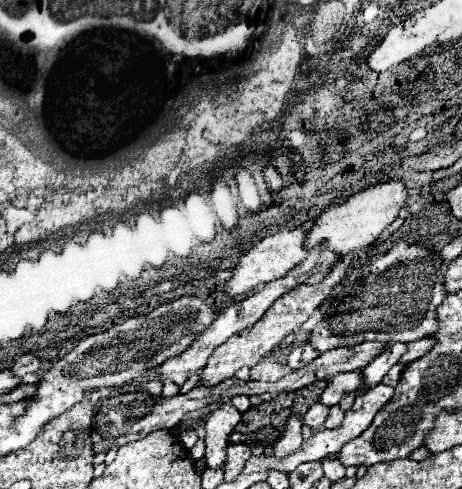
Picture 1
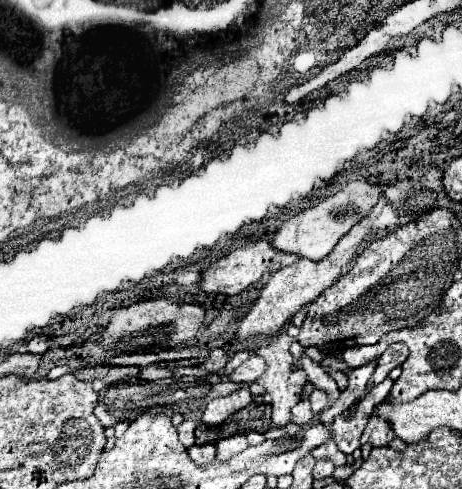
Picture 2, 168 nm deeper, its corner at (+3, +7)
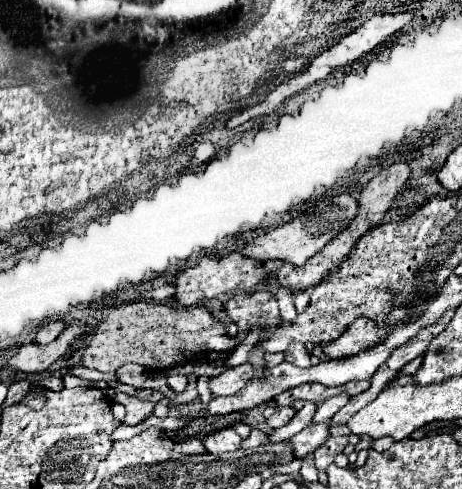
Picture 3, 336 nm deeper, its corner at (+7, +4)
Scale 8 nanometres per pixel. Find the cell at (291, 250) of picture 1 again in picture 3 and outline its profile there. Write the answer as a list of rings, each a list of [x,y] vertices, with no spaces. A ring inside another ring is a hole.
[[[229,253],[223,257],[203,257],[195,267],[189,267],[185,271],[181,271],[175,281],[175,299],[179,301],[179,305],[183,307],[193,307],[203,299],[213,299],[219,295],[233,295],[239,291],[249,291],[255,285],[259,285],[261,281],[265,281],[265,277],[279,269],[283,263],[277,261],[255,261],[249,257],[243,257],[241,253]]]

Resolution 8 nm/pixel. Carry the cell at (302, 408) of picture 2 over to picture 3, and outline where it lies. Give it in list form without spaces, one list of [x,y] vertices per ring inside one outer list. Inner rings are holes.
[[[277,407],[275,413],[267,419],[267,425],[271,429],[277,429],[277,427],[283,427],[285,423],[289,423],[289,419],[295,415],[295,409],[293,407]]]

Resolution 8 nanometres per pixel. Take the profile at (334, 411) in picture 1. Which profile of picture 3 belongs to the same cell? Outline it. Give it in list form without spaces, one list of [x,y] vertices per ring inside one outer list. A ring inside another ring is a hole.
[[[293,341],[287,349],[285,349],[285,361],[287,363],[293,363],[293,365],[299,365],[299,367],[309,367],[309,353],[307,353],[307,349],[305,349],[305,345],[303,343],[297,343],[297,341]]]

